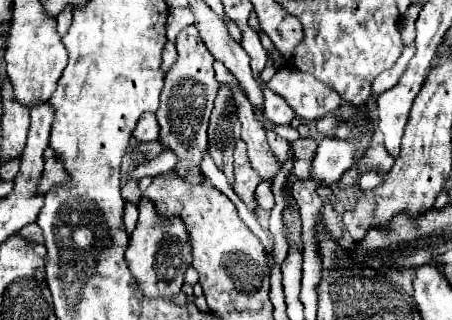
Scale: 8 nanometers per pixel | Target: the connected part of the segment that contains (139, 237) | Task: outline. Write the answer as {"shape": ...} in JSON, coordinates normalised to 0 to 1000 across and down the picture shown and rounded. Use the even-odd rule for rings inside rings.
{"shape":[[[312,613],[308,644],[308,694],[285,738],[285,775],[277,788],[290,856],[299,863],[308,906],[325,931],[369,931],[383,938],[405,894],[405,856],[423,831],[423,775],[414,763],[414,725],[396,681],[356,688],[343,663],[334,625]]]}

